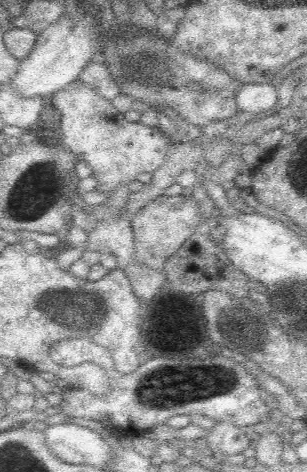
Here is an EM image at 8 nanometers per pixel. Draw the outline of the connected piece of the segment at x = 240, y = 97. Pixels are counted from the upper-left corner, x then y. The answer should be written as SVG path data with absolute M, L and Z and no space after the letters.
M278 81L244 84L238 89L236 98L238 111L259 116L275 112L275 105L278 99L277 86Z

